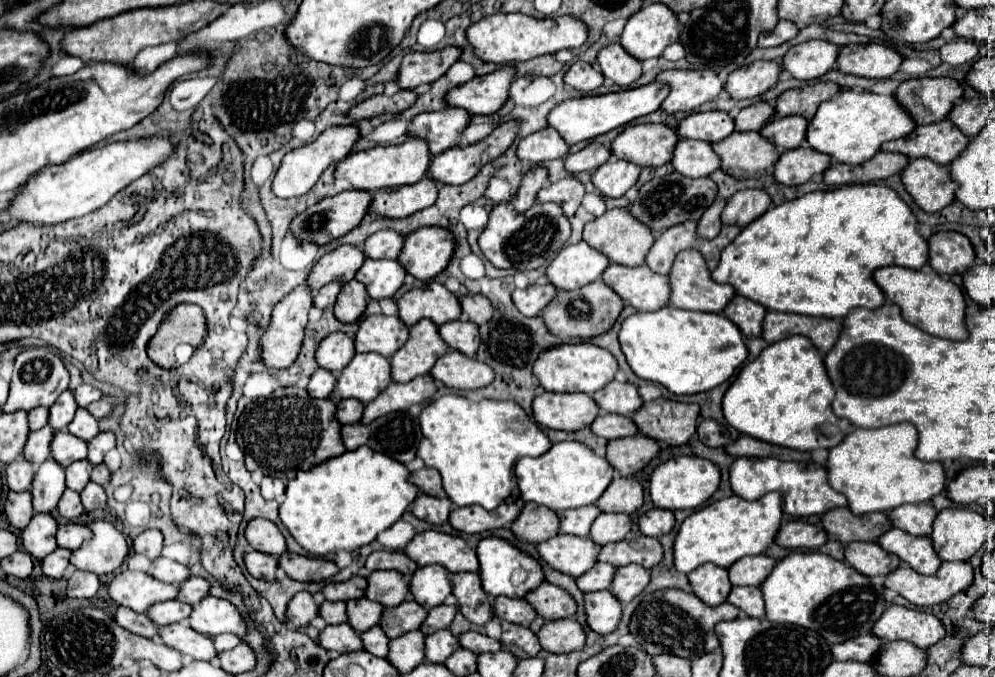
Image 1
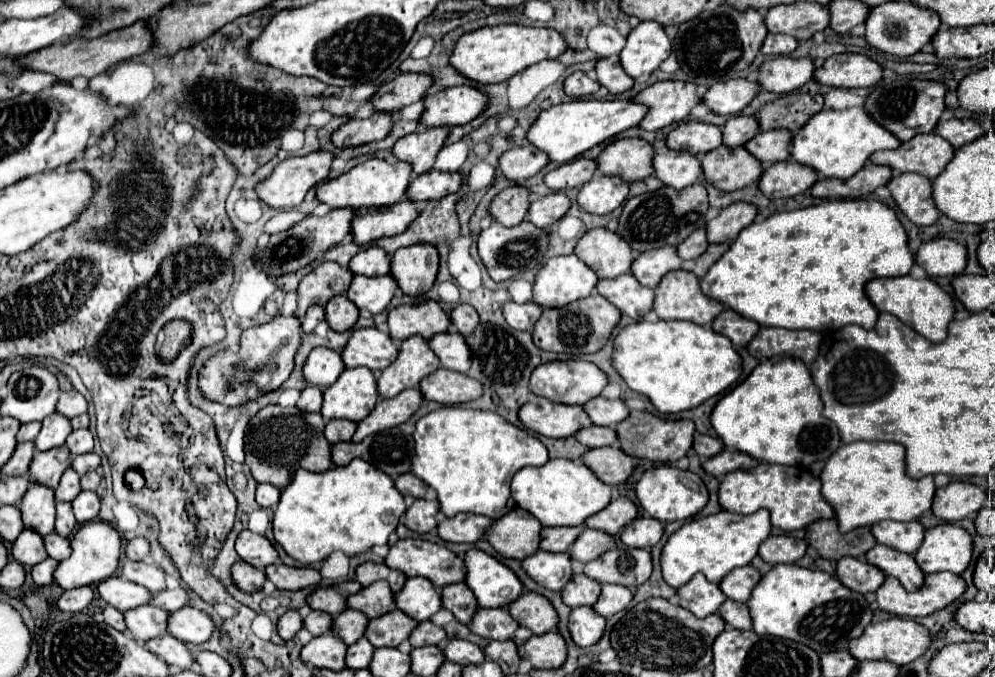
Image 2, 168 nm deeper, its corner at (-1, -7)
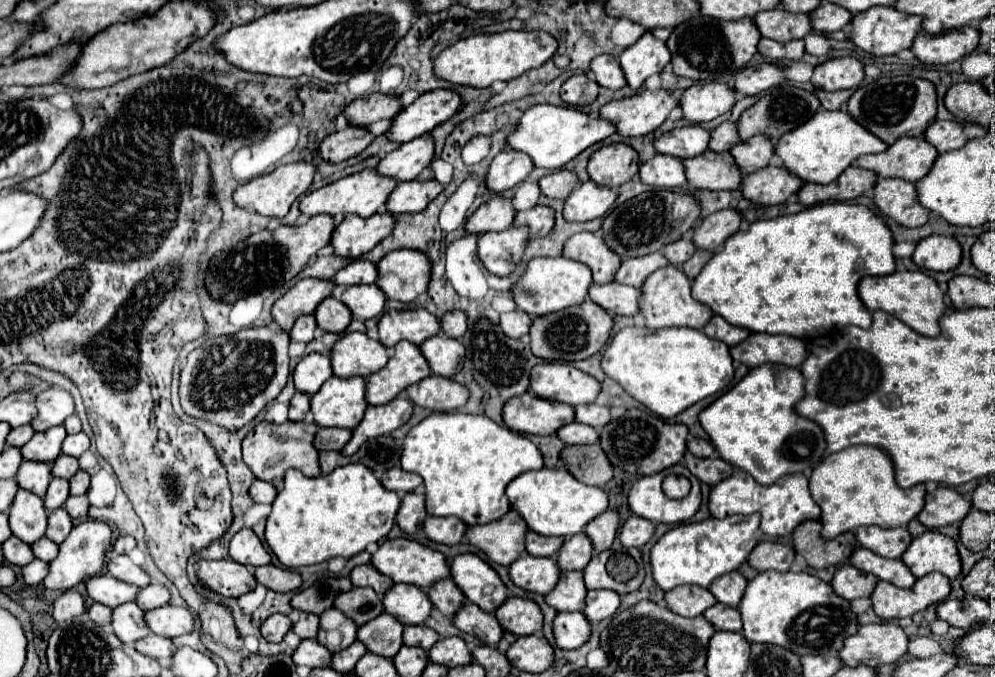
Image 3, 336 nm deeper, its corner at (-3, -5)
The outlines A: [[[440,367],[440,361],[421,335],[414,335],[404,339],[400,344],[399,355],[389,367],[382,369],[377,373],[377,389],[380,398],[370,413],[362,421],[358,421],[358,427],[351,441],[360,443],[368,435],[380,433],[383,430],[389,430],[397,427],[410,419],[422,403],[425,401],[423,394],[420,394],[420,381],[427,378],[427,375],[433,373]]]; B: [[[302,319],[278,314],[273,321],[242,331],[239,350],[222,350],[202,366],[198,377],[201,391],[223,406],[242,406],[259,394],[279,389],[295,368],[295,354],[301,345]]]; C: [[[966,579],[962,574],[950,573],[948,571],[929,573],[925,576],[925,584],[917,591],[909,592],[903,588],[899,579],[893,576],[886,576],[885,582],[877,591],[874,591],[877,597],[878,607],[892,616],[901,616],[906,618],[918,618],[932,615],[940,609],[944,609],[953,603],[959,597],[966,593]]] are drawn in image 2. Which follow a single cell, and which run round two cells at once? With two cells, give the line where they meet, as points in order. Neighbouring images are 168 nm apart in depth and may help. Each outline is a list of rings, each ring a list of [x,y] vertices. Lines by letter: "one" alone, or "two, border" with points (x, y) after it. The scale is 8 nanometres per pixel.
A: two, border (419, 386), (405, 388), (393, 396), (383, 396), (380, 398)
B: one
C: one

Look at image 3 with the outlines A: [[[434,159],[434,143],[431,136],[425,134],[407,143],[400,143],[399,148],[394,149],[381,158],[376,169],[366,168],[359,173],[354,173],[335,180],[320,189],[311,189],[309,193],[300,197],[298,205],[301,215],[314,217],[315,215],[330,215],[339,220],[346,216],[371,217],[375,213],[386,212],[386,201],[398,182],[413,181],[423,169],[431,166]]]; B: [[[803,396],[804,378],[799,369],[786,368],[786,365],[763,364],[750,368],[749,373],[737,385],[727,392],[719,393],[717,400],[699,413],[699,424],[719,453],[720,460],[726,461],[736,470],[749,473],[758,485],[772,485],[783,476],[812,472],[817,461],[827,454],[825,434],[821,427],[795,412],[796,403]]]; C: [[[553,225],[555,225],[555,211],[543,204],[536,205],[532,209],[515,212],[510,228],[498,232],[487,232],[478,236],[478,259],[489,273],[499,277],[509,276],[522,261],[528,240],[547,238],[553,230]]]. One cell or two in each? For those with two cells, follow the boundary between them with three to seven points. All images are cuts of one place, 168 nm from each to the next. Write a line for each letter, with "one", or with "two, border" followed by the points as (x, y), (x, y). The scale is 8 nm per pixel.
A: two, border (376, 169), (375, 171), (379, 175), (391, 177), (397, 182)
B: one
C: two, border (512, 226), (525, 227), (528, 230), (528, 239)

